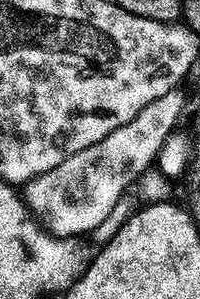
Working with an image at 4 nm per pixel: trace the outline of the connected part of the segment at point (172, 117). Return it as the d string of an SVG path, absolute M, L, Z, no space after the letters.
M182 90L170 91L142 107L140 113L108 137L71 154L48 173L39 174L24 184L21 197L36 222L48 234L76 238L92 233L109 216L114 205L126 196L136 181L164 150L184 107Z

